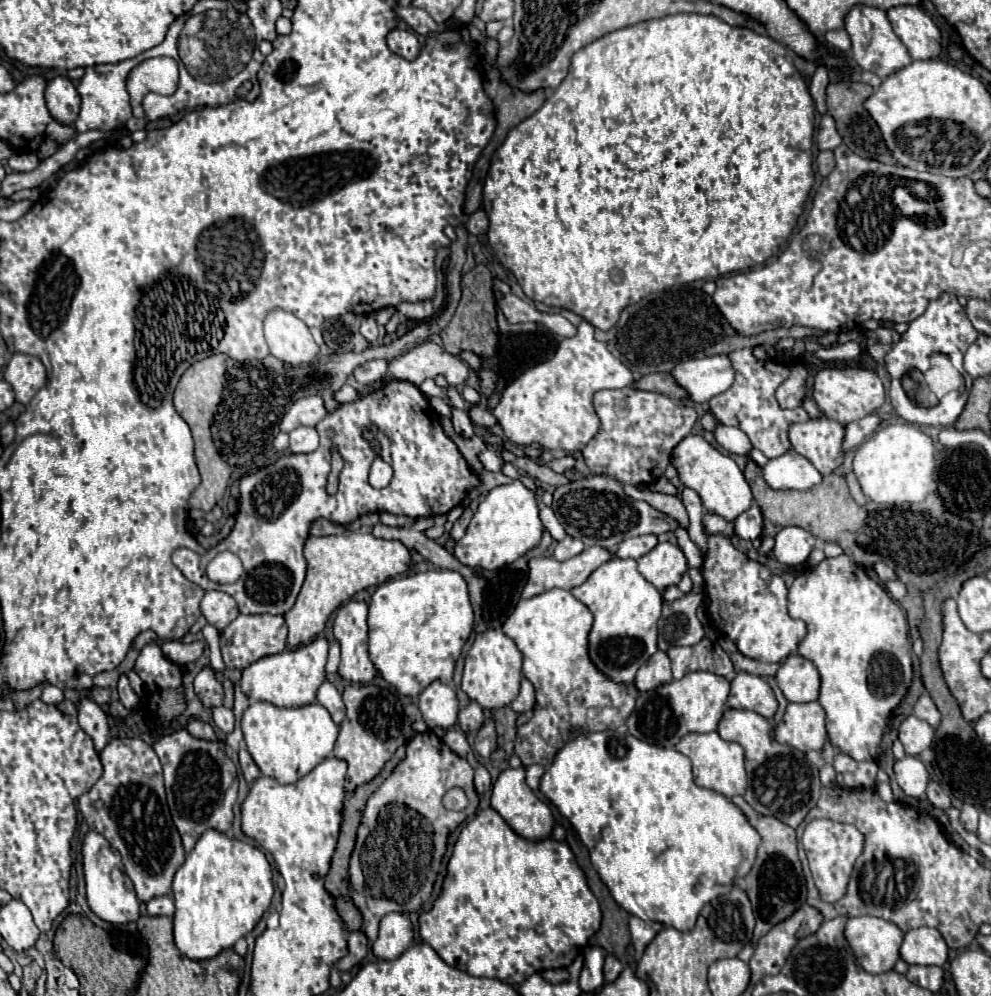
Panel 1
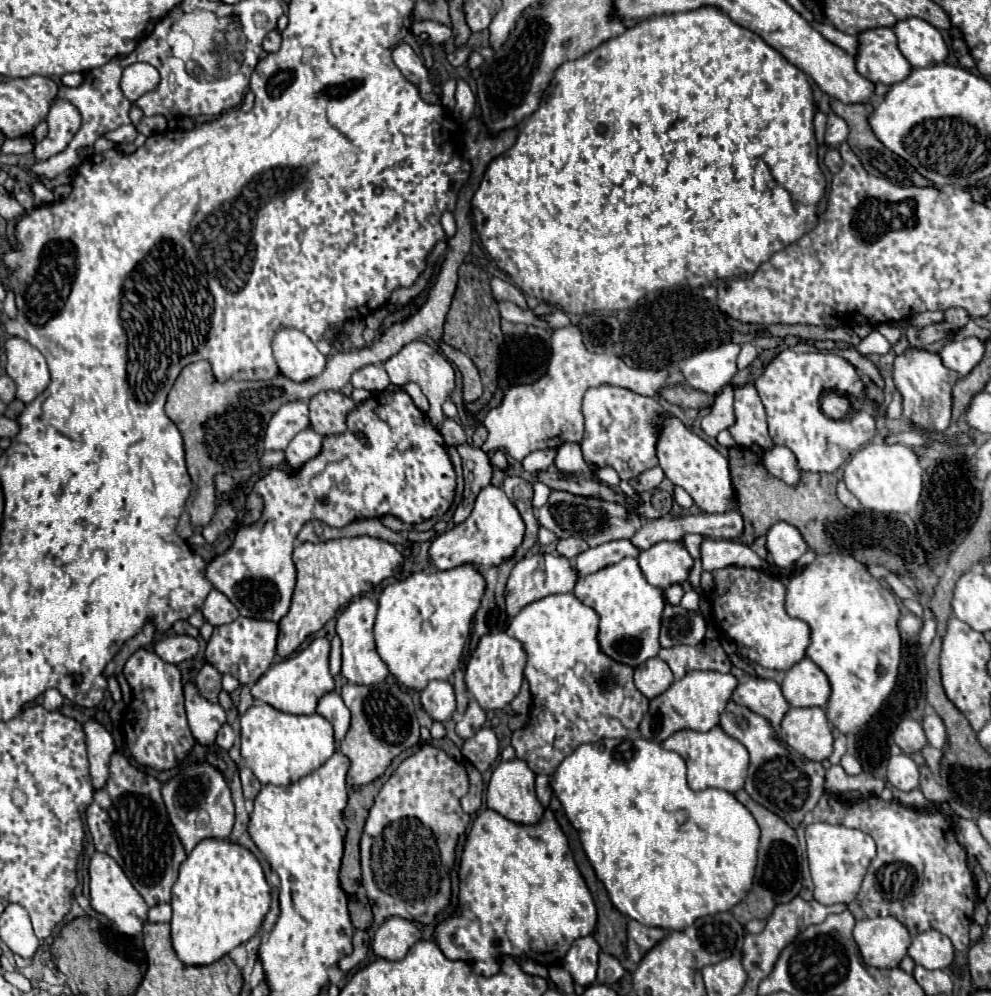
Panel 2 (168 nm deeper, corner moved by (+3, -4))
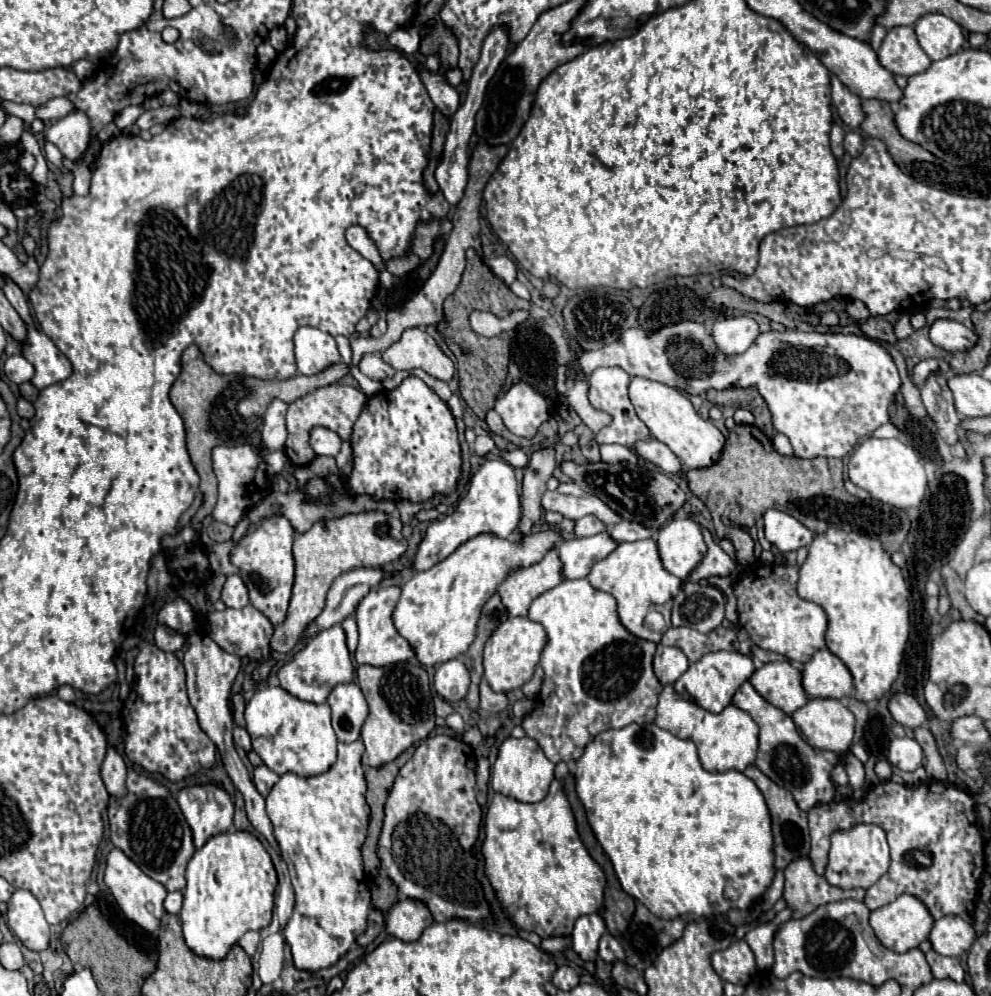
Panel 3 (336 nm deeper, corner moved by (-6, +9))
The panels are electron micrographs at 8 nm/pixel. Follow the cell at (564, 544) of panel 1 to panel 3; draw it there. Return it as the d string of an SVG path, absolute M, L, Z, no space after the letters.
M585 515L575 525L577 537L589 537L589 535L597 535L597 533L603 533L603 531L607 531L607 525L603 521L595 519L595 515Z

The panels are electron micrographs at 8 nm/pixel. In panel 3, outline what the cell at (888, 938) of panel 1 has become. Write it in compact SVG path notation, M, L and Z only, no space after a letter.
M901 895L897 901L871 911L871 927L877 939L897 953L919 947L933 927L933 917L925 903L913 895Z

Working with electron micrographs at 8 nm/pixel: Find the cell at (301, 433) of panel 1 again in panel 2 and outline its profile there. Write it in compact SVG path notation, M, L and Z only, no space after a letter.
M306 428L290 440L286 448L286 460L292 468L300 468L304 462L314 458L320 452L320 448L322 448L322 436L318 436L318 432L314 432L312 428Z

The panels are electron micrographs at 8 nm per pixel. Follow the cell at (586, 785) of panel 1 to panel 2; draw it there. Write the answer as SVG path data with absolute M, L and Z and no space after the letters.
M606 738L606 740L600 740L596 744L580 744L580 748L576 748L570 756L566 756L560 762L558 770L550 778L550 788L554 790L556 798L564 806L568 820L578 830L582 848L584 848L590 864L594 866L598 880L606 886L612 904L624 916L634 918L634 920L638 920L646 926L658 926L658 928L664 928L664 930L682 932L684 928L688 928L700 916L730 910L750 890L750 884L752 884L752 878L754 878L754 868L756 868L756 850L758 850L758 840L760 840L760 830L758 830L756 820L734 798L734 794L730 794L726 790L718 790L718 788L706 788L706 790L700 790L700 792L690 790L690 786L686 782L686 762L676 752L670 752L670 750L658 746L656 742L650 742L650 740L644 740L644 738L620 738L620 740Z

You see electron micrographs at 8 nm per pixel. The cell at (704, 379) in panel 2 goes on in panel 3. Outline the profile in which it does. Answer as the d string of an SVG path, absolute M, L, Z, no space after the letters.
M749 315L725 317L725 319L713 323L715 343L725 355L735 355L735 353L747 351L757 335L759 335L759 325Z

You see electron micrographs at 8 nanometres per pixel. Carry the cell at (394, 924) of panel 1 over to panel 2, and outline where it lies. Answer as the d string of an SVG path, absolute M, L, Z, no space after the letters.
M400 916L388 918L374 934L372 952L384 960L402 960L408 948L420 940L420 930L414 922Z

